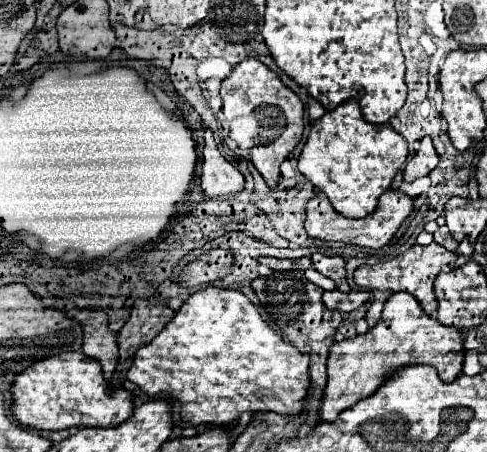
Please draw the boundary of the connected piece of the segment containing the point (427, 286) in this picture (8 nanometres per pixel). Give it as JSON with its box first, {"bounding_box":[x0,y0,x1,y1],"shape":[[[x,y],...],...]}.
{"bounding_box":[355,243,457,315],"shape":[[[439,243],[413,245],[409,251],[405,251],[403,255],[397,255],[391,261],[357,267],[355,269],[355,283],[361,289],[367,289],[367,291],[375,291],[375,289],[379,289],[379,291],[393,291],[393,293],[395,291],[407,291],[421,303],[425,313],[433,315],[437,311],[437,299],[435,299],[435,293],[433,293],[433,281],[441,273],[441,269],[447,263],[453,263],[453,261],[457,261],[457,253],[447,251]]]}

